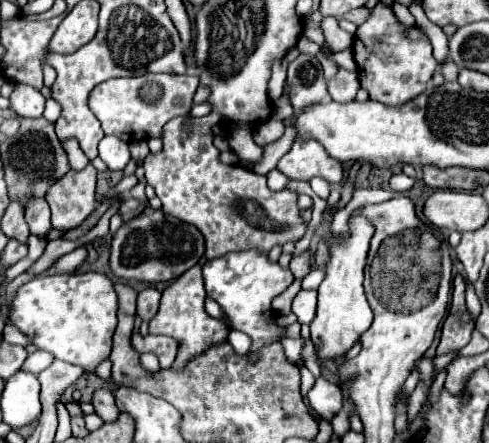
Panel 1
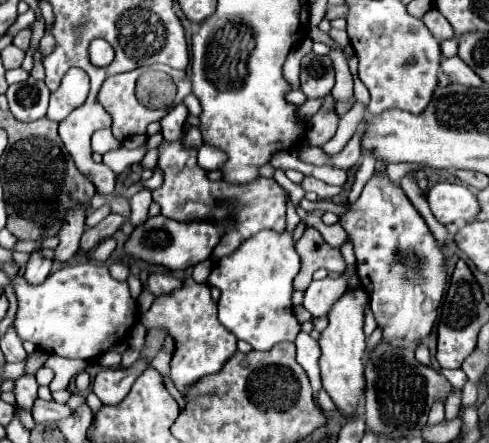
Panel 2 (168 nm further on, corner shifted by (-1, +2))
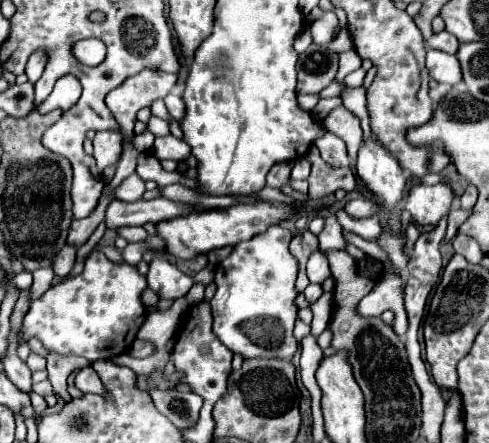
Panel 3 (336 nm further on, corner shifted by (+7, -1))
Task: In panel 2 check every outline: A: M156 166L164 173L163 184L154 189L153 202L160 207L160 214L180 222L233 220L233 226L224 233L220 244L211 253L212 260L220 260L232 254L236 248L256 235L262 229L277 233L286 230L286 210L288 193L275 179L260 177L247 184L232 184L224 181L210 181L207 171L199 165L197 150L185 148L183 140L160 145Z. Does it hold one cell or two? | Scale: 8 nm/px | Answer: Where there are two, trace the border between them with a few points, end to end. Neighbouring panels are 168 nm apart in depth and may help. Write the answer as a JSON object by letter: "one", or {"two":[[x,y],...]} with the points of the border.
{"A":"one"}

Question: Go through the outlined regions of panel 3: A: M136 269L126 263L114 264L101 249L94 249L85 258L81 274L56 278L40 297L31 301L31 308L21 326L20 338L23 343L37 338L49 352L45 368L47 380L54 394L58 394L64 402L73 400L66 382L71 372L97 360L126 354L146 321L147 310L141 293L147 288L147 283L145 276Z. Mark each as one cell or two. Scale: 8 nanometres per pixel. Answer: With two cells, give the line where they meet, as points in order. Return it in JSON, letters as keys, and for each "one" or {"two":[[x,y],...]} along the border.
{"A":{"two":[[49,353],[80,355],[91,362]]}}

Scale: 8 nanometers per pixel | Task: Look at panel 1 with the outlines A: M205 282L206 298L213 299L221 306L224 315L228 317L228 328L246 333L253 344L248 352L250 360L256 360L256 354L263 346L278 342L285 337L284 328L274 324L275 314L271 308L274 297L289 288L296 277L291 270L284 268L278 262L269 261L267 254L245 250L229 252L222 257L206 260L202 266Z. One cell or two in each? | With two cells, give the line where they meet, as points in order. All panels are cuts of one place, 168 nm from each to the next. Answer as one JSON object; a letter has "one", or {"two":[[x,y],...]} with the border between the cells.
{"A":"one"}

